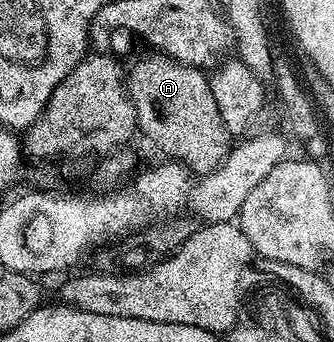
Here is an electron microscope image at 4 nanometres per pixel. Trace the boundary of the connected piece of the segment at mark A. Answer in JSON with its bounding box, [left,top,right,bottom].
[127,53,233,177]

